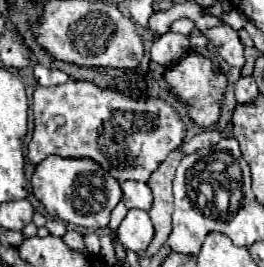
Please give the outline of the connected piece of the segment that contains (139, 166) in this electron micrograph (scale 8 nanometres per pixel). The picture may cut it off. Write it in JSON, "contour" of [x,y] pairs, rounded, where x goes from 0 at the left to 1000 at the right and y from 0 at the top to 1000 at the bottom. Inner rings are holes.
{"contour":[[[242,307],[227,322],[136,322],[121,360],[121,427],[129,427],[129,502],[106,539],[106,592],[121,614],[159,607],[189,577],[220,577],[235,592],[348,592],[364,599],[394,637],[409,637],[455,689],[477,674],[523,674],[553,682],[568,652],[629,599],[629,584],[667,562],[697,509],[705,472],[667,427],[652,397],[636,397],[606,367],[576,375],[500,375],[439,337],[379,337],[348,307]]]}

